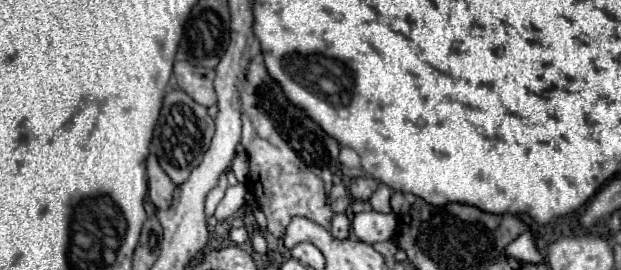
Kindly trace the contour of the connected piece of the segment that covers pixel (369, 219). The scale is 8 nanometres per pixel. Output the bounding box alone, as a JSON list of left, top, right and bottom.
[352,212,396,244]

